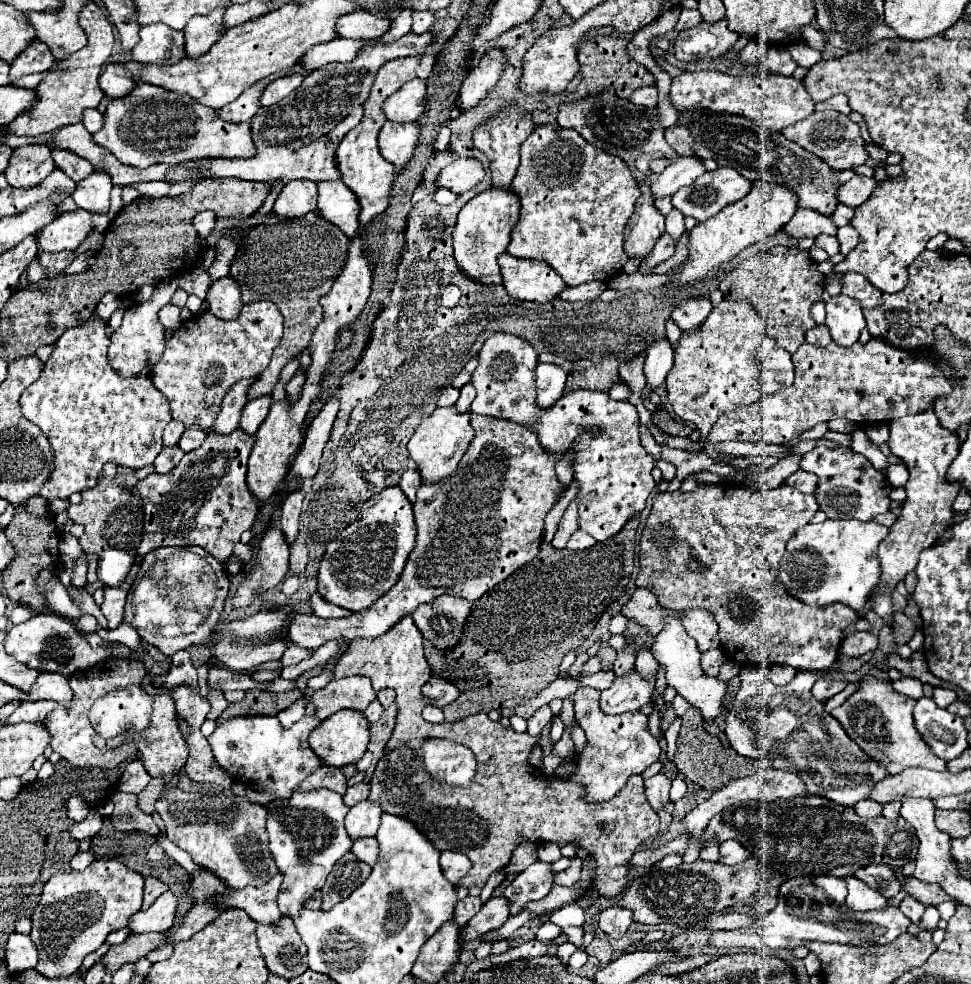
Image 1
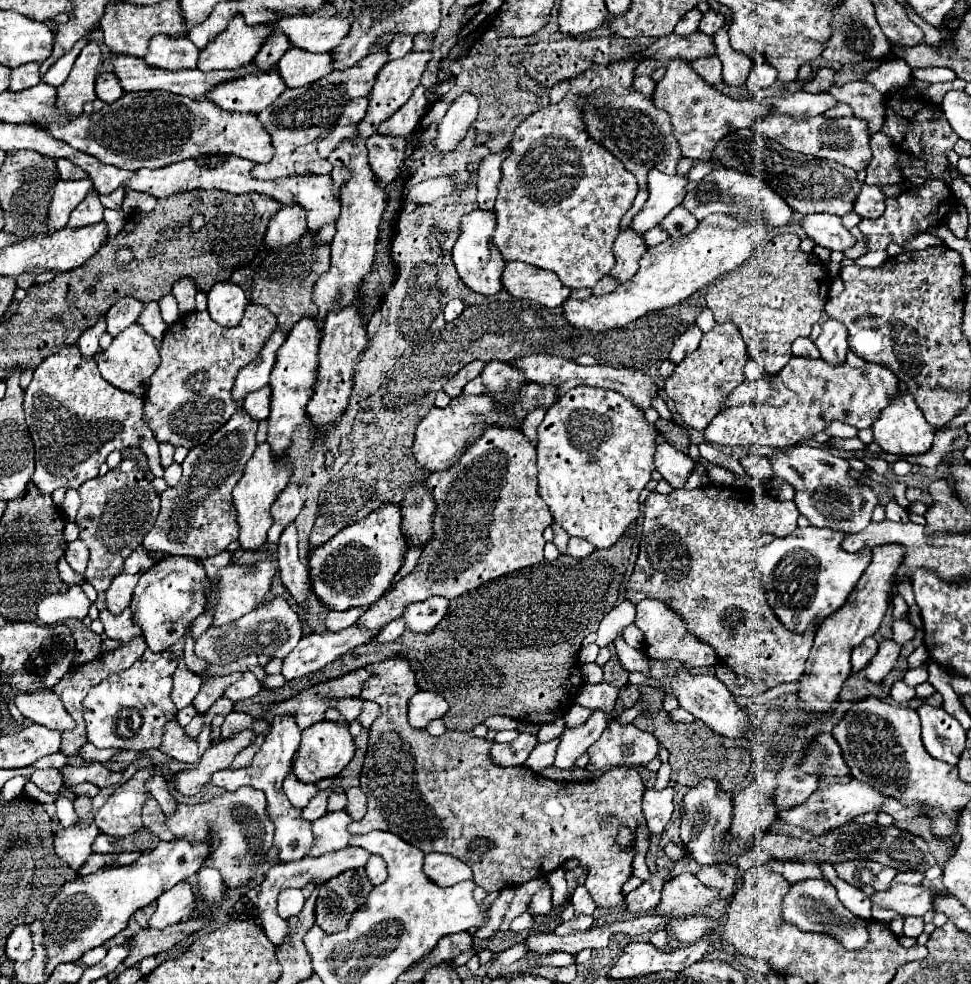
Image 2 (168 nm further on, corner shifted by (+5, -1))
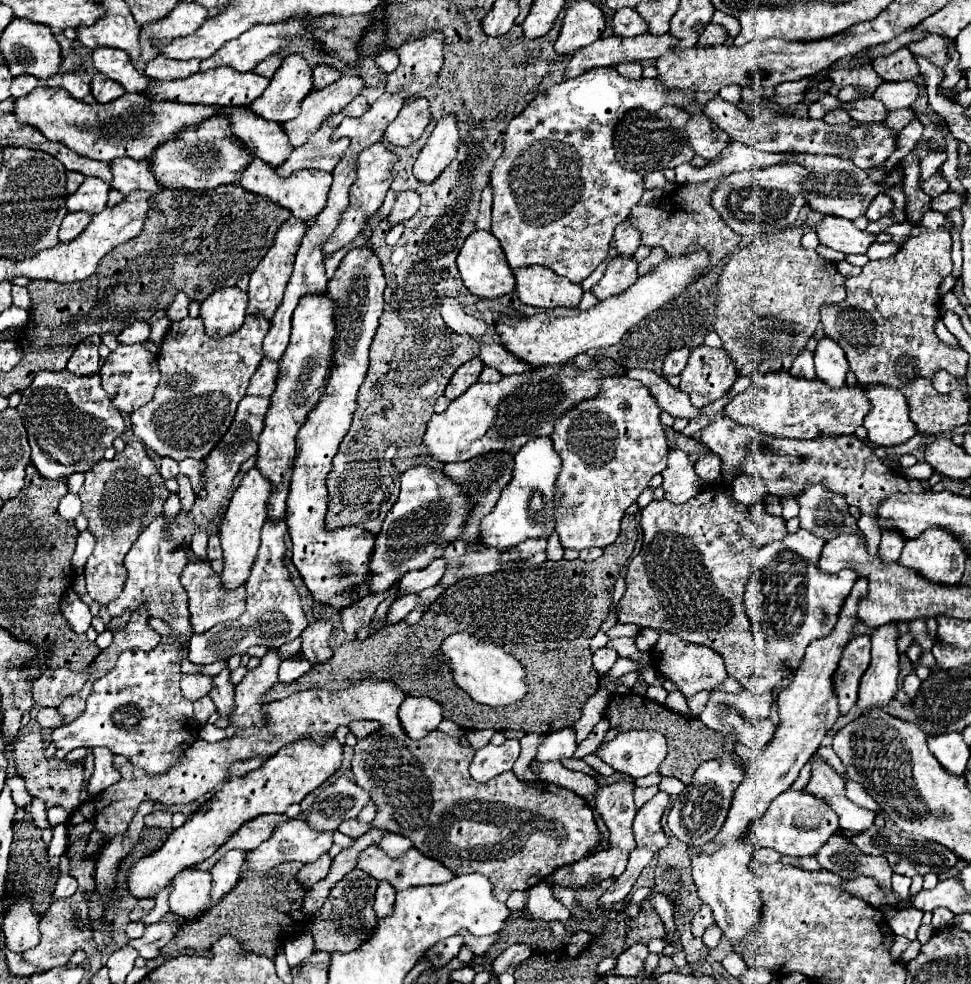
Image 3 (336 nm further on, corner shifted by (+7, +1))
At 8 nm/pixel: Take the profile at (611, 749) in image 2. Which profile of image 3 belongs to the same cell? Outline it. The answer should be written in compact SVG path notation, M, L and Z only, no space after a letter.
M633 730L621 732L611 742L601 744L595 754L617 772L641 778L659 770L659 764L667 756L667 742L659 732Z

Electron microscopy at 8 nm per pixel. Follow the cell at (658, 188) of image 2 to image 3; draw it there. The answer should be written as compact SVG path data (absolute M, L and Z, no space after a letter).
M621 222L617 228L615 228L615 234L613 234L613 244L617 248L617 256L633 256L635 250L639 248L641 244L641 236L637 236L637 230L635 228L629 228L629 224Z

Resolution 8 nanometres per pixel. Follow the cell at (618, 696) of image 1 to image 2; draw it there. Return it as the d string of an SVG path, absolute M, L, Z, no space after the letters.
M593 710L585 724L565 730L561 736L561 744L557 748L555 768L571 768L575 760L587 752L587 748L599 740L603 728L607 726L607 714L603 710Z

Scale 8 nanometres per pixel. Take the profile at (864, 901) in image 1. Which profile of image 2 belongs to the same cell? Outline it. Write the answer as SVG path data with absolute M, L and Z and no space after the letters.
M893 882L887 892L875 892L869 896L871 906L881 906L885 910L893 910L899 916L923 916L927 910L933 910L931 898L935 894L945 894L945 892L935 892L925 886L909 886L909 884L897 884Z

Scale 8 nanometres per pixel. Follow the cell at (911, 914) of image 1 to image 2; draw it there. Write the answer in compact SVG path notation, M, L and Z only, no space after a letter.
M905 916L903 920L905 920L905 928L903 928L903 934L905 934L905 936L915 936L915 938L917 938L917 936L923 932L925 922L923 922L922 917Z

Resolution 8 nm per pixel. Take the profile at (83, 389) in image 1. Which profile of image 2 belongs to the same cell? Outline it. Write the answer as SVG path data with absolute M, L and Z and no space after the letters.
M77 344L61 346L61 350L47 360L41 362L39 368L35 368L33 380L29 388L25 390L25 418L31 432L31 438L35 442L35 474L33 482L43 494L51 494L57 488L79 488L85 480L91 480L97 476L99 466L105 462L105 458L113 450L123 448L139 448L147 462L153 476L161 478L163 468L159 462L159 442L155 440L155 434L147 420L143 420L143 396L133 392L123 392L115 386L111 386L107 380L101 378L99 368L95 364L95 358L83 358Z

